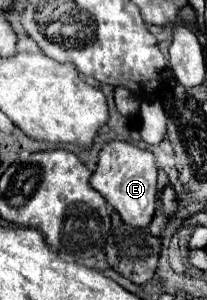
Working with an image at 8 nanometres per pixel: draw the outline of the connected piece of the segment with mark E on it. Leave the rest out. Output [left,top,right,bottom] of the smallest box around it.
[90,140,156,228]

